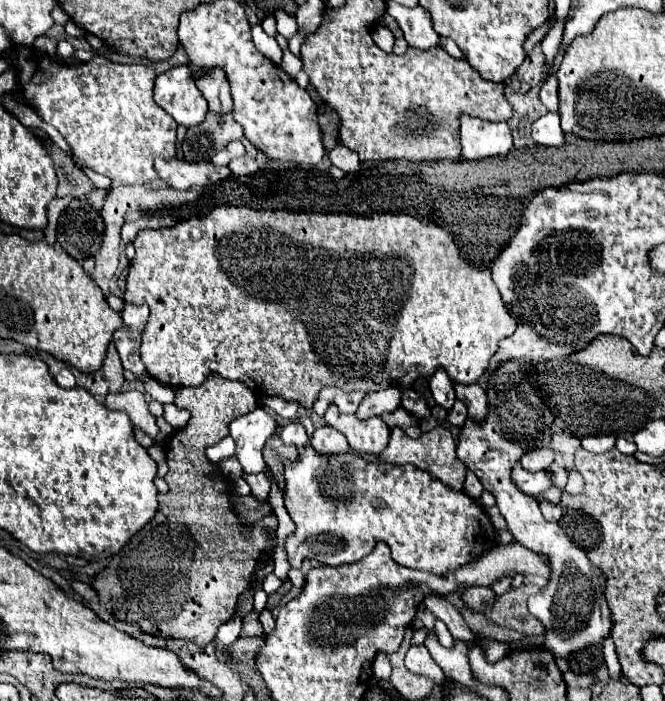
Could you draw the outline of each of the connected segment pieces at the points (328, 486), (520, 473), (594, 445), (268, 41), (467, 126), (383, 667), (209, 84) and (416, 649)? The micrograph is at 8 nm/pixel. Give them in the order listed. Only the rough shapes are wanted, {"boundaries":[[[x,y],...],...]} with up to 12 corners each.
{"boundaries":[[[355,452],[285,460],[289,564],[383,540],[453,574],[495,538],[465,490]],[[513,468],[513,482],[531,496],[553,486],[547,470],[525,472]],[[587,436],[583,448],[595,454],[615,448],[615,440],[607,436]],[[259,24],[253,28],[253,42],[265,58],[281,64],[275,38],[267,36]],[[461,116],[465,160],[513,150],[507,122]],[[378,653],[372,664],[376,680],[389,680],[391,665],[387,654]],[[223,70],[203,74],[195,84],[209,102],[211,112],[233,108]],[[411,646],[405,666],[435,684],[445,680],[443,670],[425,650]]]}

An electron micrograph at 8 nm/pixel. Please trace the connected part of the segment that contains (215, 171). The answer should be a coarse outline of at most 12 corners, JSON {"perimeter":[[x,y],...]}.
{"perimeter":[[155,158],[155,170],[169,186],[187,190],[231,174],[227,166]]}

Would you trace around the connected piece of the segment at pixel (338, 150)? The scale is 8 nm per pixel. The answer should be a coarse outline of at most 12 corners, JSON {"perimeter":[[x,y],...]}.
{"perimeter":[[337,144],[329,152],[333,166],[357,172],[359,158],[353,150]]}

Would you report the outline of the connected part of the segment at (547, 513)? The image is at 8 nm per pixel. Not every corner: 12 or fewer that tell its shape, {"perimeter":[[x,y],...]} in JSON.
{"perimeter":[[541,500],[541,512],[547,522],[559,522],[559,504]]}

